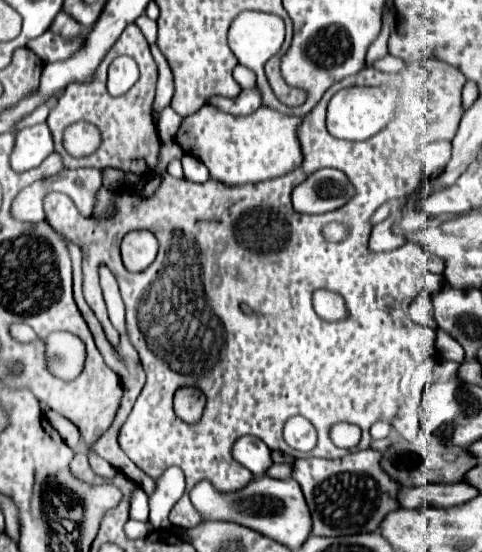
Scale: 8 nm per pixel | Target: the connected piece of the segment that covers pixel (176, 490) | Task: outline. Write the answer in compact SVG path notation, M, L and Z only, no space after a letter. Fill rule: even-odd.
M170 466L162 478L156 480L154 494L148 494L150 506L150 524L156 530L168 530L172 524L168 520L168 512L184 494L184 474L176 466Z

